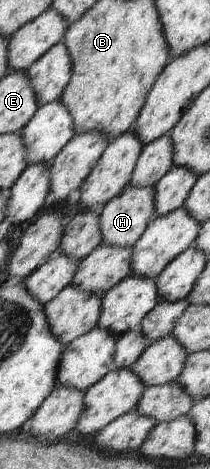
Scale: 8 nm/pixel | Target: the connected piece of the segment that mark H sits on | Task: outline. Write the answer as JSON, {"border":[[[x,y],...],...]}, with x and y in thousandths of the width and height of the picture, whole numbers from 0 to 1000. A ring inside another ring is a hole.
{"border":[[[605,394],[576,414],[471,448],[471,490],[500,525],[633,529],[733,461],[733,397]]]}

